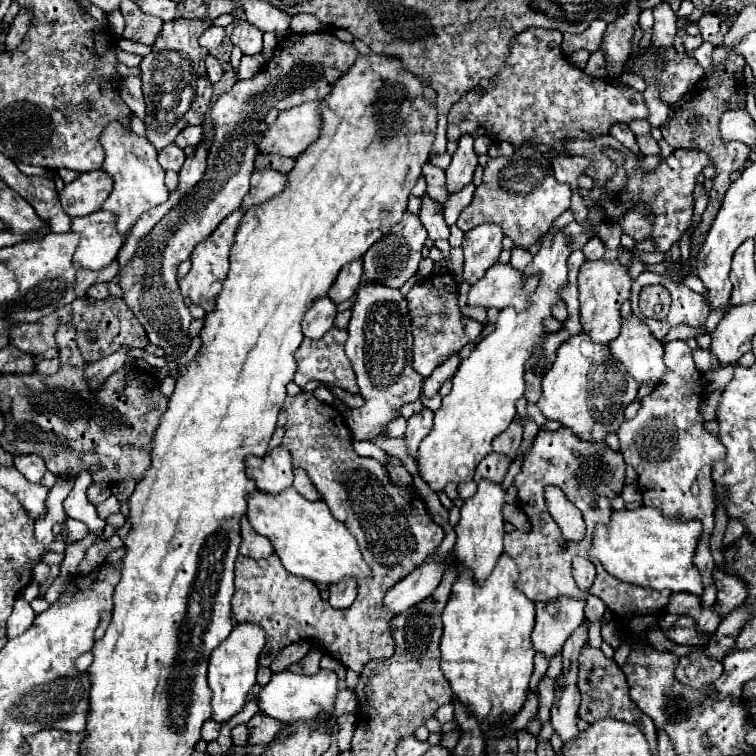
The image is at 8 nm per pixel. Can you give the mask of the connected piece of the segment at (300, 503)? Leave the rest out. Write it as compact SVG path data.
M287 488L277 496L255 490L247 498L247 520L257 534L271 540L281 564L295 576L307 578L315 584L337 584L345 576L361 580L371 574L369 566L361 558L357 540L331 516L327 504L321 500L311 502L295 488Z

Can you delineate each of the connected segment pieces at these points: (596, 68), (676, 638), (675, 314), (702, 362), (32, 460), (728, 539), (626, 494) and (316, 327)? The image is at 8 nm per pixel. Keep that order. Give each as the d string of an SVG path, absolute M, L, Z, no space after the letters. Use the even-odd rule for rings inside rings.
M597 50L597 52L591 54L591 58L589 58L589 62L587 62L587 66L585 66L583 72L591 74L593 78L599 78L599 80L605 78L605 56L603 56L601 50Z
M679 616L667 630L665 636L675 642L675 644L685 644L685 646L695 646L695 644L707 644L709 642L709 634L701 636L695 628L695 622L691 618Z
M643 272L631 286L631 304L633 304L633 314L641 316L639 308L637 308L637 298L643 286L647 284L661 284L669 290L673 302L671 302L671 310L663 320L645 320L645 324L651 328L653 336L663 340L667 336L667 332L679 324L685 326L693 326L693 328L701 328L709 316L709 304L703 300L701 294L693 292L691 288L687 288L685 284L675 284L659 274L651 274L651 272Z
M695 350L693 352L693 360L695 360L695 364L699 366L699 370L701 372L709 372L709 370L715 370L717 366L715 366L715 360L713 360L713 354L709 352L709 350Z
M17 454L15 456L15 468L29 480L39 484L45 474L45 462L37 454Z
M729 520L727 532L725 532L725 538L723 538L723 546L725 546L725 548L733 546L733 544L743 536L743 532L745 532L745 528L741 526L739 520Z
M634 484L625 485L621 492L621 497L625 503L632 503L642 500L642 494L638 487Z
M327 296L315 300L313 306L303 316L301 322L303 334L311 340L319 340L333 326L335 316L337 316L337 306Z

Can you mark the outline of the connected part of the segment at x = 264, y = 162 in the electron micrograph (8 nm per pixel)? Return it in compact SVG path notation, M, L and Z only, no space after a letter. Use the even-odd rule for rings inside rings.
M259 154L255 160L255 168L273 168L279 170L281 174L287 174L293 168L295 160L293 158L285 158L279 154Z

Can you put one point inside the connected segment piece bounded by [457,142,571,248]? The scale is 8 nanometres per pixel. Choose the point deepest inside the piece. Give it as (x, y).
(519, 193)

